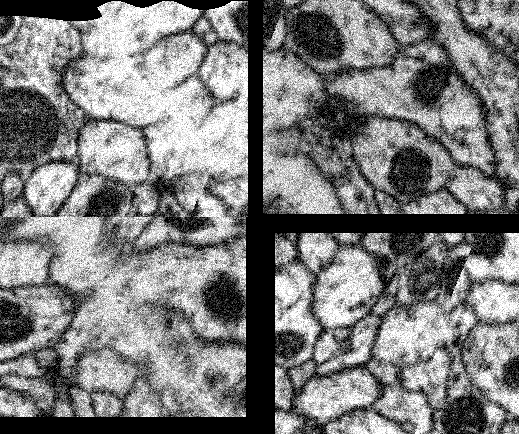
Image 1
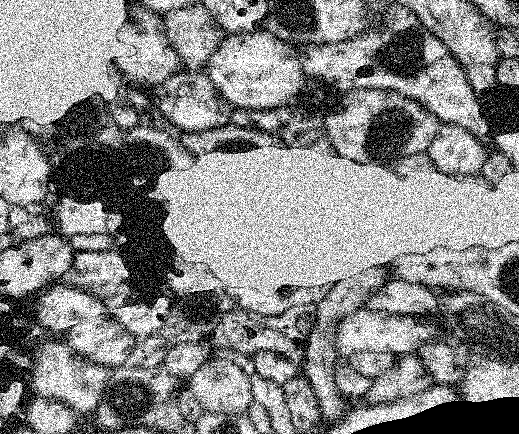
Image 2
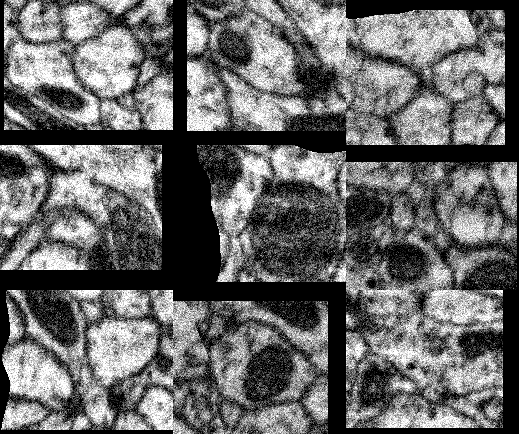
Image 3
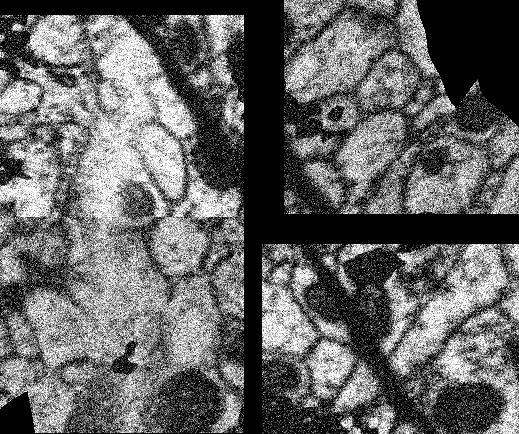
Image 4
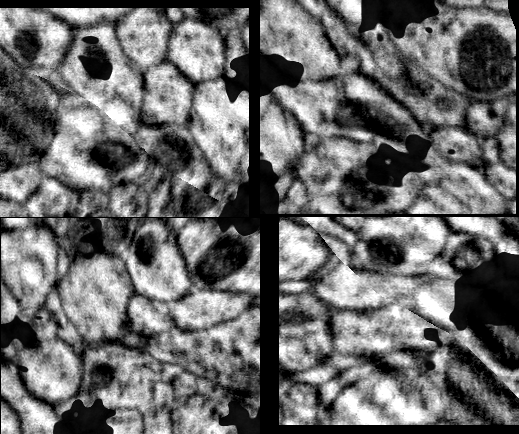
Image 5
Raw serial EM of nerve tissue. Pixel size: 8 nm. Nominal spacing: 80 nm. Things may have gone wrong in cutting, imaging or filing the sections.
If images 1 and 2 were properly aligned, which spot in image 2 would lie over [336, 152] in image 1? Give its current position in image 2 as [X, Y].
[311, 126]

